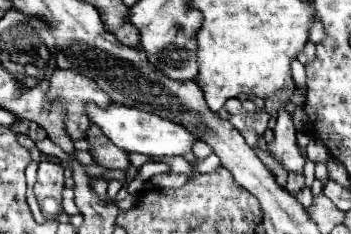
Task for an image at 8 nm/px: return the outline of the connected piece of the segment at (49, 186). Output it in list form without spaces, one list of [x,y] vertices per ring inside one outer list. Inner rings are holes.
[[[42,160],[38,166],[34,194],[46,218],[56,218],[58,214],[62,214],[62,190],[64,190],[64,170],[58,164]]]

